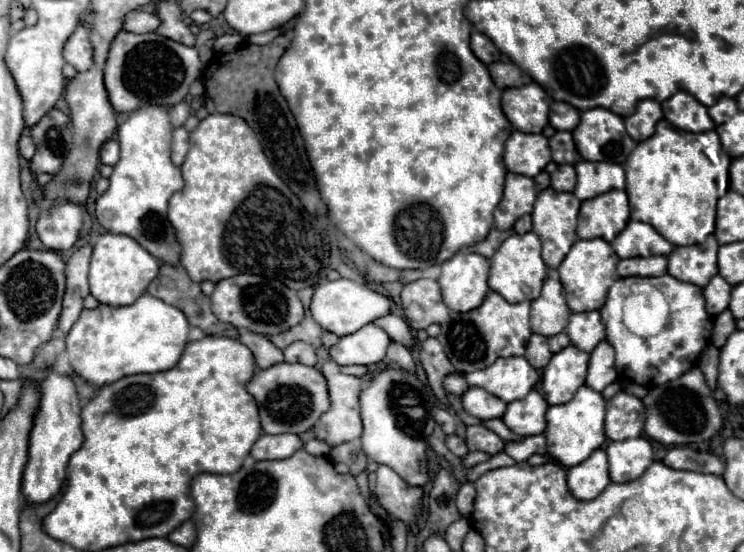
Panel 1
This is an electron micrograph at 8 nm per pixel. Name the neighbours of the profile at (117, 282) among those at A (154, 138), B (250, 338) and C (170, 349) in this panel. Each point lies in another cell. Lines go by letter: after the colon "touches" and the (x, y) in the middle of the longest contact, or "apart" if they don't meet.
A: touches (135, 241)
B: apart
C: touches (123, 305)

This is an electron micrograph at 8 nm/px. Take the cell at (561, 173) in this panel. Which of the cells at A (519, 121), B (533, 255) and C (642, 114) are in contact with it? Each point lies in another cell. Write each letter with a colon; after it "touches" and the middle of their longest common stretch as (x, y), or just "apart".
A: apart
B: apart
C: apart

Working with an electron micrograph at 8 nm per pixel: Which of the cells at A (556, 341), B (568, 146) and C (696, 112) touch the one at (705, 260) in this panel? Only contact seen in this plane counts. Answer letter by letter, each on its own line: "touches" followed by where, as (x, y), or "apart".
A: apart
B: apart
C: apart

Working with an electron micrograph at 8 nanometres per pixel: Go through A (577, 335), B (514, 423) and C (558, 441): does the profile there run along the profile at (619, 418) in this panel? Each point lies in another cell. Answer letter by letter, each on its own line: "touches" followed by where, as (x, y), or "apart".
A: apart
B: apart
C: touches (603, 422)

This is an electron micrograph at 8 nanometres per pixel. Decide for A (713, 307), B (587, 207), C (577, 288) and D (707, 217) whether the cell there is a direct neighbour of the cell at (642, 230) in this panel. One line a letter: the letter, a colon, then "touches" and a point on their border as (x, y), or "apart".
A: apart
B: touches (621, 231)
C: touches (614, 251)
D: touches (655, 230)

